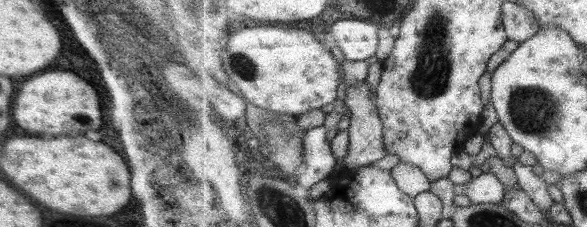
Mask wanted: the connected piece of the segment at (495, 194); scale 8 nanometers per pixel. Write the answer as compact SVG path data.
M488 171L463 185L455 184L455 195L467 195L475 205L503 204L505 185L493 172Z

